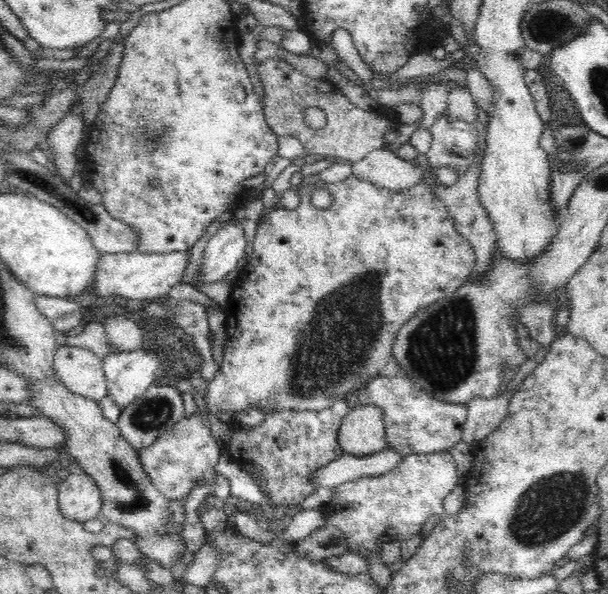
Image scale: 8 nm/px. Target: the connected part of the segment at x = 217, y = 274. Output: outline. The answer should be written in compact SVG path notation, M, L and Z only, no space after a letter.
M231 214L228 219L233 222L222 226L213 233L204 248L202 269L199 269L201 281L224 281L224 277L237 269L245 257L244 250L248 241L242 230L242 224Z

